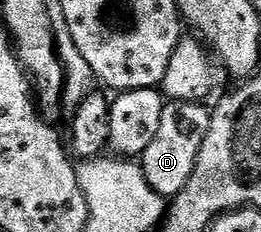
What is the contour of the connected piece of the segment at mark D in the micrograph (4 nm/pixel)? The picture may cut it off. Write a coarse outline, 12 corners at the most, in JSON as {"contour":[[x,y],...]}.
{"contour":[[168,100],[141,158],[157,195],[185,191],[212,110]]}

